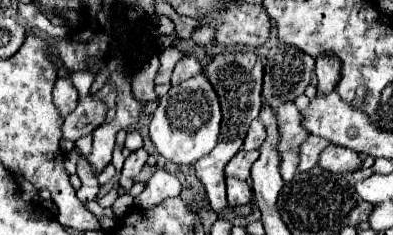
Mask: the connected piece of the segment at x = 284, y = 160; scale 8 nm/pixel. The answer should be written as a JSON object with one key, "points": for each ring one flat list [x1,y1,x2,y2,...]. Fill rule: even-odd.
{"points":[[293,103,281,105,275,111,275,117,277,117,277,131,279,131,277,151,281,155,281,175,285,183,289,183,297,173,299,149,311,133,303,127,303,117]]}

